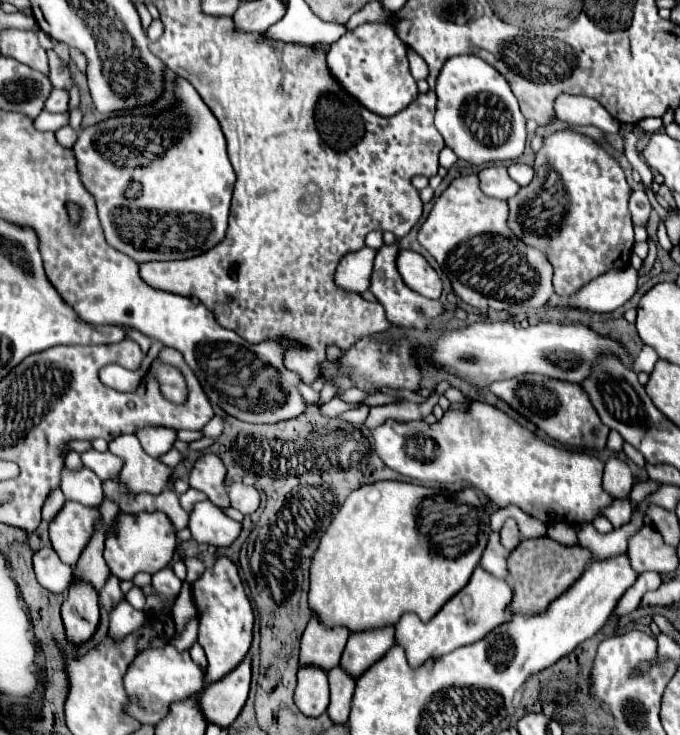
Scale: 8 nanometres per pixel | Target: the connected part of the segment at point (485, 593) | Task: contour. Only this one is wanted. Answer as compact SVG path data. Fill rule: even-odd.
M478 565L468 585L456 593L456 597L452 597L428 623L422 623L416 613L404 613L404 617L400 617L396 623L396 643L404 645L408 663L418 667L428 659L436 659L458 647L476 643L484 639L486 633L490 633L494 627L504 625L504 621L508 621L512 597L514 589L506 579L498 579Z

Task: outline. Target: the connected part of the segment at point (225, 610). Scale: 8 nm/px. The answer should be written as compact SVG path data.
M216 557L214 565L204 569L202 577L192 583L192 595L198 609L200 619L200 631L198 631L198 643L204 649L208 657L208 671L206 679L208 685L222 679L226 673L230 673L244 655L248 653L252 645L252 631L254 631L254 611L250 605L250 599L244 593L242 579L238 575L238 569L232 559L228 557Z

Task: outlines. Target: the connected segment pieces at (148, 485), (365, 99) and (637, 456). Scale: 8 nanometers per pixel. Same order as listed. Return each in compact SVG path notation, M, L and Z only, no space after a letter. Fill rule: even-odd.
M118 435L108 443L108 451L124 461L116 481L126 485L130 495L160 495L170 483L174 469L144 453L136 435Z
M364 23L344 33L328 51L328 67L338 83L376 115L396 115L418 97L418 85L408 67L406 45L390 25Z
M624 442L623 452L626 454L626 456L632 462L634 462L640 468L644 468L646 461L645 461L643 455L637 449L632 447L632 445L630 445L629 443Z

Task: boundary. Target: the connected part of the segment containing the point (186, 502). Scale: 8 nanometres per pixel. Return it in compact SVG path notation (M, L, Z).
M188 489L184 495L180 495L180 505L186 509L186 511L190 511L192 507L192 503L198 503L198 501L206 501L208 497L206 497L206 493L202 493L202 491L198 491L198 489Z

